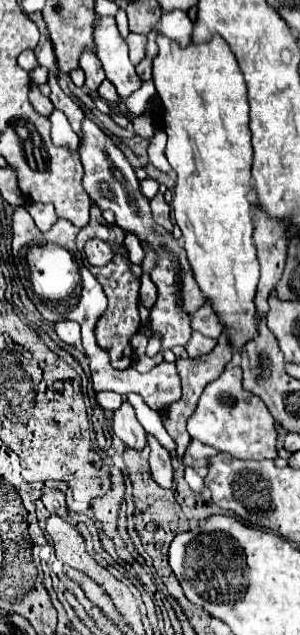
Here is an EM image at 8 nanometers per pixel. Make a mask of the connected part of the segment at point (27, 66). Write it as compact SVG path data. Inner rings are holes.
M24 50L20 56L18 56L18 65L26 72L32 72L35 68L38 68L39 63L34 56L32 50Z

